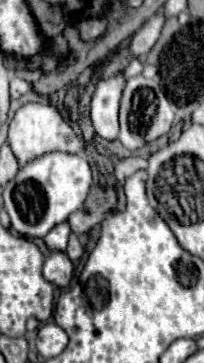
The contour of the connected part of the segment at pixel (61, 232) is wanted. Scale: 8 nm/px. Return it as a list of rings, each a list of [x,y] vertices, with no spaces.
[[[60,223],[44,237],[44,243],[46,243],[46,247],[50,251],[66,251],[68,235],[70,235],[70,225],[68,223]]]

